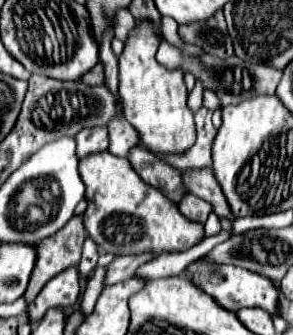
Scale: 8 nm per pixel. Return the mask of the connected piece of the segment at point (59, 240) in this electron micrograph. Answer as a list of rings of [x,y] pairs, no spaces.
[[[75,215],[59,233],[37,245],[35,269],[31,273],[27,291],[23,295],[27,305],[33,301],[33,297],[37,297],[37,293],[43,289],[43,285],[49,279],[53,279],[63,269],[79,263],[81,245],[85,237],[87,233],[83,227],[83,215]]]

